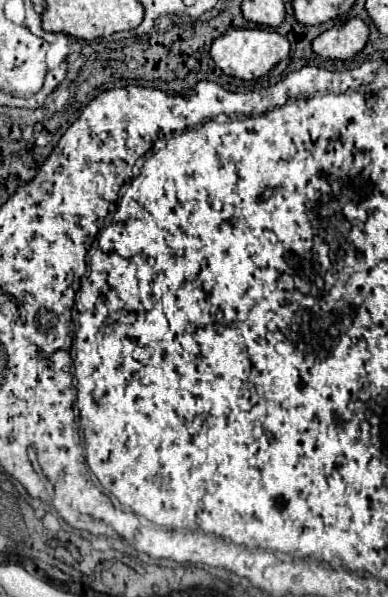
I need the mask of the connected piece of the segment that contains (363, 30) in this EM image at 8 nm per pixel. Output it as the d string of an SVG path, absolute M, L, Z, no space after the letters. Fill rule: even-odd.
M351 17L323 31L313 41L313 51L325 59L349 59L357 55L369 39L369 27L363 19Z

